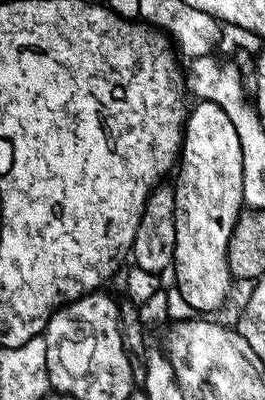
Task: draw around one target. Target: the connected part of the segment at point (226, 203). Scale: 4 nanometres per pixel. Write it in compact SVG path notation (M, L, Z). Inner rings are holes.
M198 100L194 104L194 109L188 112L185 120L185 133L184 139L181 145L181 155L179 158L179 164L175 169L175 178L172 182L173 194L175 195L175 255L173 256L173 264L171 266L172 272L177 272L177 289L181 292L181 297L190 305L193 309L198 309L198 314L201 315L213 315L213 312L224 303L229 297L229 288L235 285L235 278L229 273L229 264L227 263L227 247L229 246L229 240L233 234L233 228L235 223L239 219L241 210L245 205L243 199L243 149L241 136L237 133L237 130L231 125L229 116L224 113L222 107L219 107L218 103L211 103L207 101Z

